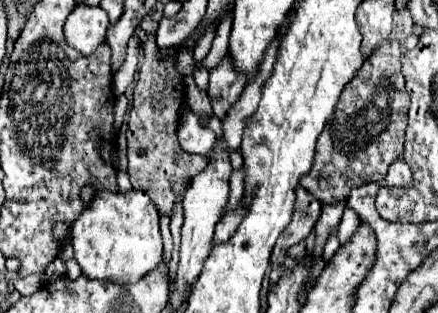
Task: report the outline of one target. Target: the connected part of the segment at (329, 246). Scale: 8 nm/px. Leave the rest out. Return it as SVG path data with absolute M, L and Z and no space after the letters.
M332 234L332 236L328 238L328 242L326 242L326 246L324 246L324 262L332 262L332 258L334 258L334 254L338 252L338 248L340 248L340 242L338 242L338 238L336 238L336 234Z

